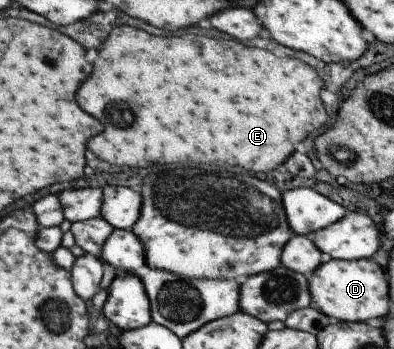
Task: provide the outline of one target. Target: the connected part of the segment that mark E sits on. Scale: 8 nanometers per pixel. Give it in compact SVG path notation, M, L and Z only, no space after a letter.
M127 25L121 27L113 27L113 33L107 35L107 39L103 41L97 59L93 61L93 73L81 83L81 87L75 93L77 105L81 107L81 111L85 111L87 115L91 115L93 119L97 119L103 127L103 131L95 137L89 139L87 149L101 159L107 161L109 165L127 165L127 167L147 167L151 163L213 163L213 165L237 165L241 169L247 171L271 171L277 165L281 165L287 155L291 155L293 145L303 141L311 131L315 131L317 127L325 125L327 121L327 113L323 109L323 103L319 101L319 91L321 91L321 81L315 75L315 71L297 61L297 59L289 59L289 57L275 57L269 51L263 49L255 49L255 47L245 47L233 39L211 39L211 37L199 37L199 35L177 35L177 37L153 37L141 29L133 29Z

